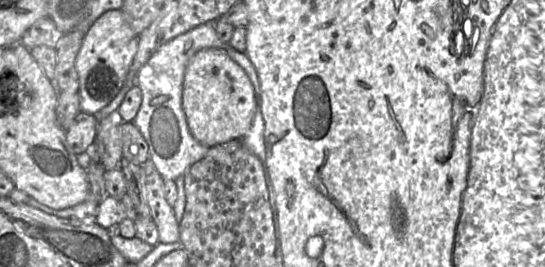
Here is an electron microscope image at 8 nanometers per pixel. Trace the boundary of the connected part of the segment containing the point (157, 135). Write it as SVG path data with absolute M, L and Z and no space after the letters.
M213 22L200 24L160 46L140 68L136 84L142 91L142 103L133 123L140 130L149 147L149 158L164 180L175 180L204 158L210 147L198 142L191 134L182 108L183 81L191 57L206 48L219 48L237 63L247 75L253 90L260 95L257 71L245 52L235 50L217 35Z

